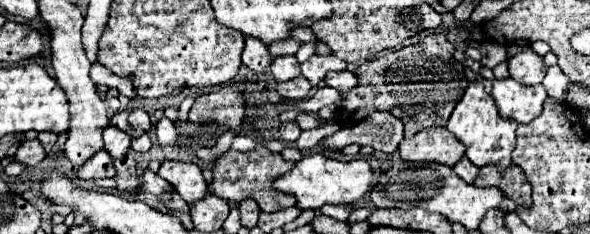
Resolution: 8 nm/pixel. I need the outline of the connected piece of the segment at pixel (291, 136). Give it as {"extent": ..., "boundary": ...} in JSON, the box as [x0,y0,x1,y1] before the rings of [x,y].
{"extent":[280,121,300,143],"boundary":[[[290,121],[290,123],[280,123],[280,137],[286,141],[286,143],[294,143],[300,135],[300,127],[296,121]]]}

